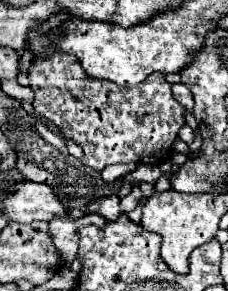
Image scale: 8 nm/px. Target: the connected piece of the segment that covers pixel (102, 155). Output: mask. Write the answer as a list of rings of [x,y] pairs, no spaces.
[[[47,52],[33,60],[29,86],[35,92],[33,108],[41,118],[51,120],[63,134],[75,140],[83,152],[83,164],[101,172],[109,164],[161,164],[171,156],[171,144],[185,124],[185,108],[173,98],[171,84],[163,74],[149,74],[141,86],[123,88],[81,72],[71,54]]]

